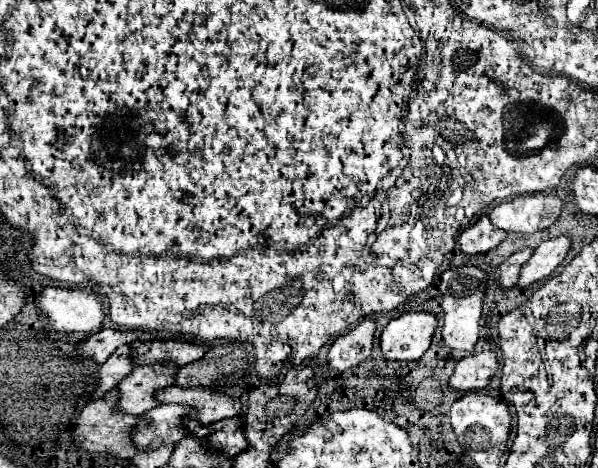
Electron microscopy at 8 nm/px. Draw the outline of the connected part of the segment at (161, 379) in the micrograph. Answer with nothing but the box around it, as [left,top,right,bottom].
[116,366,178,414]

